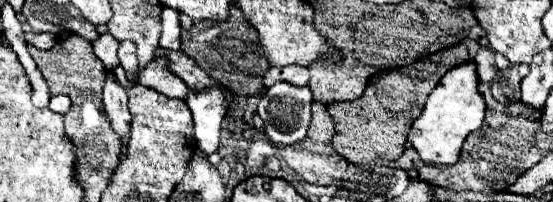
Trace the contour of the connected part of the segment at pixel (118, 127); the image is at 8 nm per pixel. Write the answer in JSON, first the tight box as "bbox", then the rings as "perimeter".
{"bbox":[103,74,131,148],"perimeter":[[[107,74],[107,80],[105,80],[103,106],[111,126],[115,128],[115,134],[121,138],[121,146],[125,148],[131,138],[131,114],[127,110],[125,88],[117,80],[111,80],[111,74]]]}

